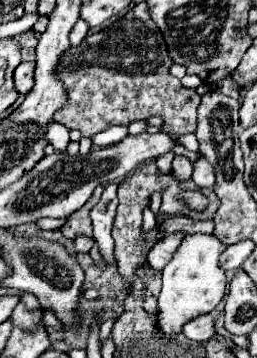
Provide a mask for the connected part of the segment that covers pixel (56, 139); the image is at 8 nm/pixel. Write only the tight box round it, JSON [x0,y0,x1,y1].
[46,122,70,152]

